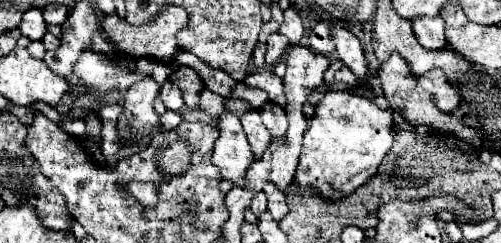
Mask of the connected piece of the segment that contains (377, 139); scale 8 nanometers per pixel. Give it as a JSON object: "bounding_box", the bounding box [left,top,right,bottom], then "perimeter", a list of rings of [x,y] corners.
{"bounding_box":[296,90,392,200],"perimeter":[[[330,90],[316,104],[308,130],[304,132],[296,182],[302,188],[320,192],[322,198],[342,200],[378,172],[378,166],[392,148],[392,142],[390,110],[380,110],[372,100],[352,92]]]}

